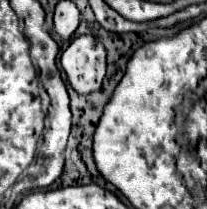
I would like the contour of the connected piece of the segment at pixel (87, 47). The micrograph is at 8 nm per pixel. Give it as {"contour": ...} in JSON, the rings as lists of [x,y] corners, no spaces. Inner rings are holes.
{"contour":[[[81,35],[61,55],[61,69],[69,85],[79,95],[89,95],[101,87],[105,77],[105,47],[93,35]]]}

